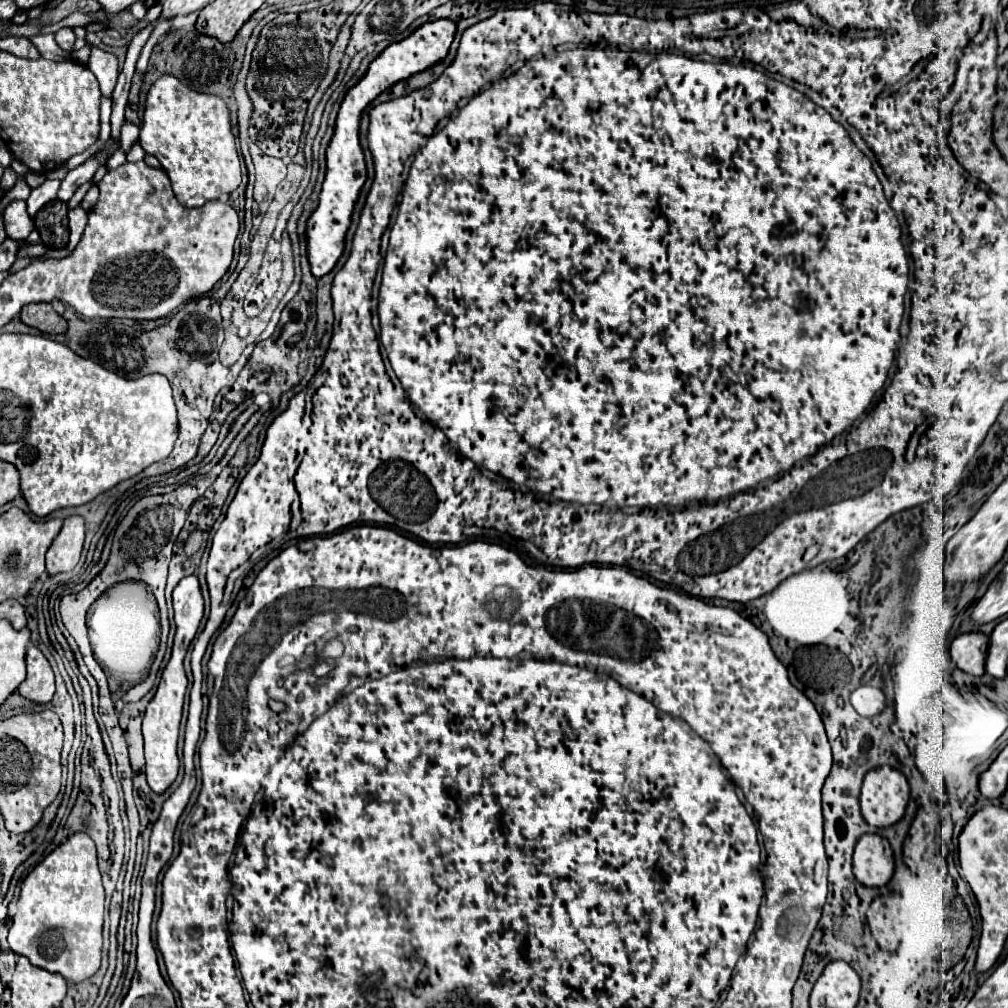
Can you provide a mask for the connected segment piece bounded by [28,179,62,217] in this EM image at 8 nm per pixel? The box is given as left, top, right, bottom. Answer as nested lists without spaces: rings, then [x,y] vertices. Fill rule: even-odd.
[[[46,179],[40,187],[32,189],[32,193],[30,193],[30,197],[28,197],[28,213],[30,213],[32,217],[36,215],[36,211],[38,211],[44,203],[56,199],[58,189],[60,189],[60,183],[62,183],[60,179]]]

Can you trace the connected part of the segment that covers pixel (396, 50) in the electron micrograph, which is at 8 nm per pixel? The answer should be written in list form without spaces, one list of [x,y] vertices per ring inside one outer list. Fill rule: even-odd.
[[[436,19],[436,21],[428,21],[428,23],[420,25],[406,39],[388,45],[378,57],[374,57],[372,63],[368,65],[368,71],[364,73],[364,77],[352,89],[346,91],[344,101],[338,111],[338,117],[336,117],[334,135],[326,149],[326,179],[322,183],[320,203],[318,203],[316,211],[306,221],[306,255],[308,255],[310,271],[314,277],[326,275],[340,259],[342,249],[344,249],[344,235],[350,227],[350,215],[352,215],[354,203],[358,199],[358,193],[366,181],[364,153],[362,153],[362,147],[358,141],[360,113],[374,97],[378,97],[390,85],[404,81],[408,77],[412,77],[414,73],[420,73],[422,69],[428,69],[434,63],[438,63],[440,59],[444,59],[450,49],[450,43],[454,39],[454,31],[456,31],[456,23],[450,19]]]

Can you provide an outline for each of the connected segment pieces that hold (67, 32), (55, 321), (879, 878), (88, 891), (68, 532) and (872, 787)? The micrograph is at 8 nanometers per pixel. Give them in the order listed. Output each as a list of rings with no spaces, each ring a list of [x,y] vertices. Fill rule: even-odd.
[[[62,27],[60,31],[56,31],[56,43],[60,45],[62,51],[72,53],[72,49],[74,49],[74,41],[76,41],[76,35],[74,35],[72,27]]]
[[[30,303],[20,311],[22,323],[40,329],[42,333],[66,333],[68,323],[62,315],[58,315],[52,307],[52,303]]]
[[[878,833],[860,837],[854,849],[854,875],[866,887],[882,887],[894,875],[892,845]]]
[[[74,833],[24,879],[8,943],[14,953],[28,957],[32,965],[64,975],[68,983],[80,983],[100,967],[102,921],[104,887],[96,845],[86,833]]]
[[[70,515],[64,519],[64,525],[52,545],[46,551],[46,571],[50,575],[70,571],[80,559],[84,545],[84,519],[80,515]]]
[[[888,765],[870,769],[862,783],[860,807],[864,819],[874,827],[896,823],[910,799],[910,787],[902,771]]]

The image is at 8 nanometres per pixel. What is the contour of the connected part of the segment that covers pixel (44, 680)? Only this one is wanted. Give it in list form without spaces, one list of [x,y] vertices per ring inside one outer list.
[[[30,645],[26,651],[26,669],[28,669],[28,675],[20,683],[18,693],[30,701],[48,703],[56,691],[54,673],[44,653],[34,645]]]

